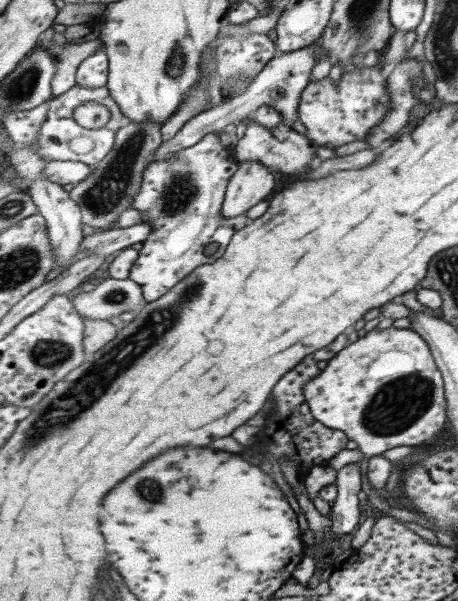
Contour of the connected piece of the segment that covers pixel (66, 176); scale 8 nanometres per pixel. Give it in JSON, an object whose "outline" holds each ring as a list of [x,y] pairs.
{"outline":[[[50,160],[45,169],[42,170],[42,176],[47,176],[51,182],[57,182],[61,186],[65,184],[79,184],[85,181],[95,170],[94,166],[85,164],[76,160]]]}

